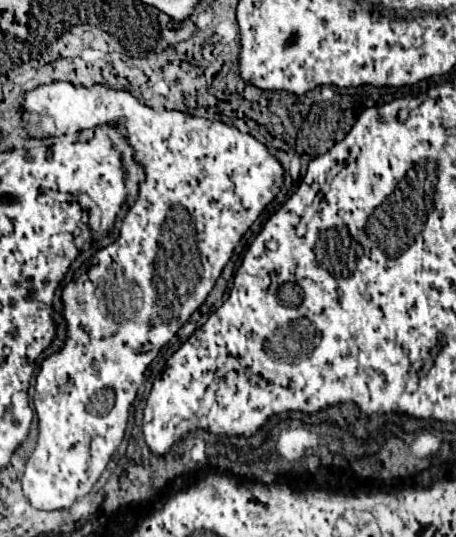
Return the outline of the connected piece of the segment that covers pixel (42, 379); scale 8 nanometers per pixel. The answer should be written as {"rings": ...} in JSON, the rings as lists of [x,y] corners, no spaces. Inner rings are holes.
{"rings":[[[49,83],[49,85],[39,85],[37,89],[25,93],[25,103],[23,103],[23,125],[27,133],[75,133],[81,129],[93,129],[97,125],[103,123],[111,123],[115,125],[119,119],[127,119],[127,143],[135,149],[137,161],[145,165],[147,169],[147,177],[143,181],[143,185],[139,185],[139,197],[135,201],[135,205],[129,209],[129,213],[123,219],[121,231],[119,231],[119,239],[115,243],[111,243],[109,247],[97,251],[97,255],[89,261],[89,267],[85,273],[77,275],[65,289],[63,289],[63,315],[67,319],[67,343],[65,347],[47,357],[41,365],[41,371],[37,375],[37,383],[35,383],[35,395],[33,395],[33,403],[35,403],[35,411],[39,417],[39,439],[37,439],[37,447],[31,453],[25,473],[23,473],[23,495],[31,501],[31,505],[35,509],[67,509],[71,507],[77,499],[85,497],[93,485],[97,483],[97,479],[101,477],[101,473],[105,471],[111,455],[117,451],[117,447],[123,441],[125,435],[125,427],[127,427],[127,419],[129,419],[129,407],[133,403],[133,399],[137,397],[137,389],[145,379],[145,371],[151,365],[151,361],[157,357],[157,353],[161,351],[163,345],[169,343],[169,339],[175,337],[175,333],[189,321],[189,317],[201,307],[201,303],[207,299],[209,291],[213,289],[217,277],[221,275],[223,267],[229,263],[237,243],[241,241],[241,237],[245,235],[245,231],[255,223],[255,219],[261,215],[261,211],[277,197],[277,193],[283,187],[285,181],[285,171],[281,167],[281,163],[269,153],[269,149],[259,143],[255,137],[241,133],[237,127],[229,127],[221,121],[209,121],[209,119],[201,119],[201,117],[189,117],[183,115],[181,111],[155,111],[149,109],[145,103],[141,103],[139,99],[135,99],[131,93],[127,91],[113,91],[113,89],[105,89],[103,85],[93,85],[93,87],[73,87],[71,83]]]}

